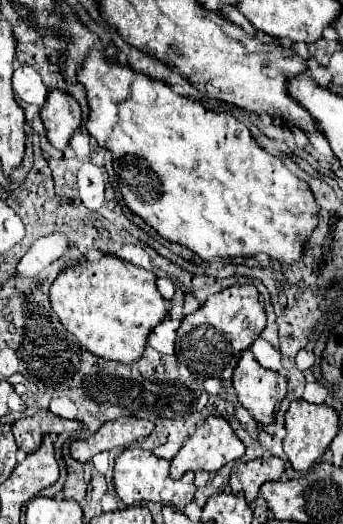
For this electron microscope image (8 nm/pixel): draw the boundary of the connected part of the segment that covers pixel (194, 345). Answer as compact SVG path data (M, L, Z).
M233 285L211 295L201 309L181 321L181 327L177 329L175 355L197 379L231 379L241 351L249 349L263 329L265 309L259 301L259 291L253 285Z

